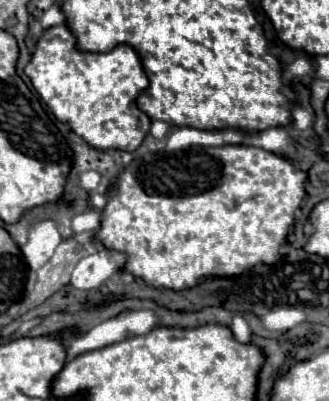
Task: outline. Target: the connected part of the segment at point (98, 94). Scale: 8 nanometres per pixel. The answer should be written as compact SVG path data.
M55 25L45 29L23 71L55 119L67 123L93 149L135 151L149 133L151 119L135 103L149 81L129 45L117 45L109 53L77 51L75 35L69 27Z

